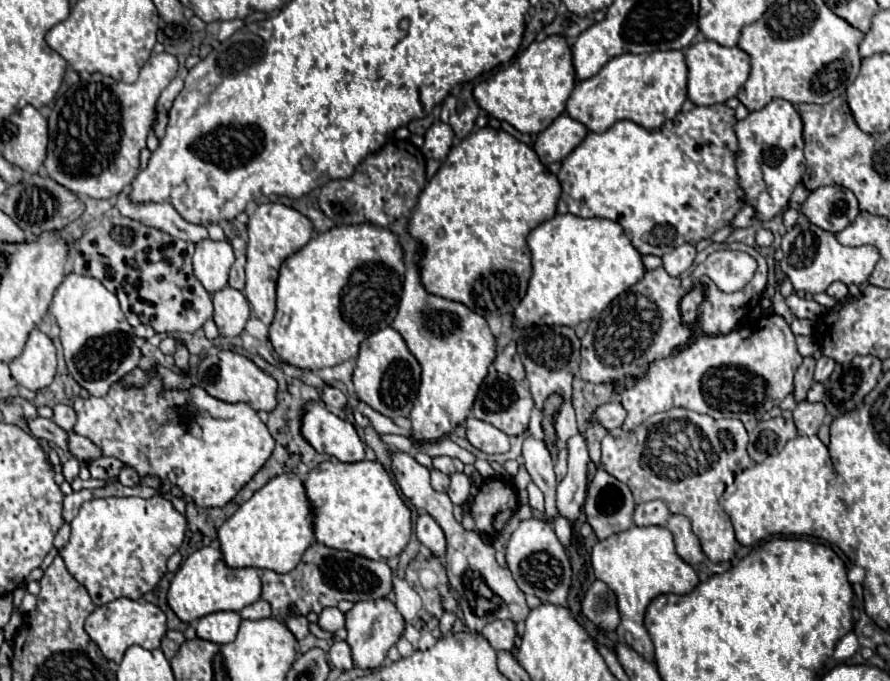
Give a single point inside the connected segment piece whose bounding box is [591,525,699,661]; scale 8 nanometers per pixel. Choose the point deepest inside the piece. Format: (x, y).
(637, 565)

